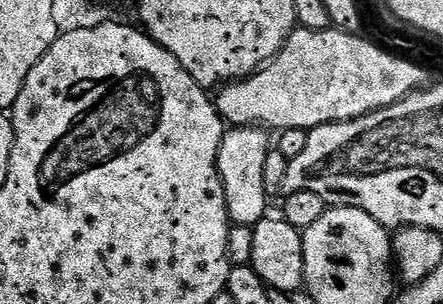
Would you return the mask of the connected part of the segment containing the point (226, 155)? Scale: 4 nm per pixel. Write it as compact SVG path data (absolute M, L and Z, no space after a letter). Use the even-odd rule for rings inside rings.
M233 126L225 133L217 151L217 169L221 175L221 185L225 191L225 201L229 211L229 219L233 224L255 225L266 219L269 208L270 193L265 190L263 182L263 165L267 163L267 154L271 151L270 133L261 126Z

